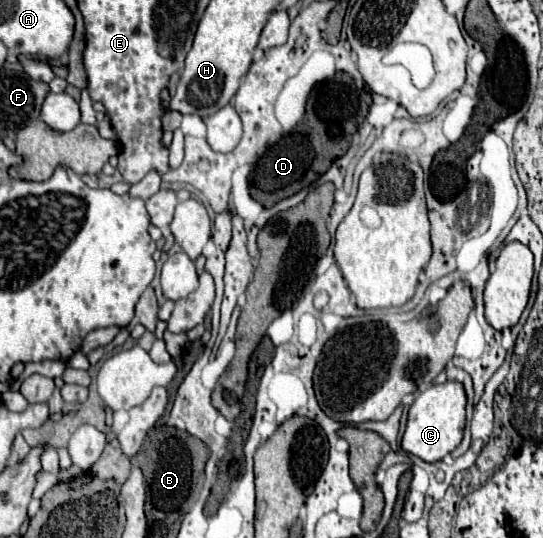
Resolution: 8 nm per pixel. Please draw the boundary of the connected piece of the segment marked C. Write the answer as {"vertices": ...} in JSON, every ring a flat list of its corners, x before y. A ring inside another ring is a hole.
{"vertices":[[446,381,442,385,432,385,416,397,416,401,408,411,402,449,406,453,420,457,426,463,436,463,460,445,464,425,466,425,466,395,462,383]]}

